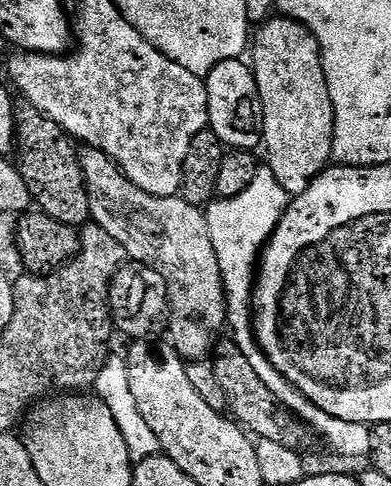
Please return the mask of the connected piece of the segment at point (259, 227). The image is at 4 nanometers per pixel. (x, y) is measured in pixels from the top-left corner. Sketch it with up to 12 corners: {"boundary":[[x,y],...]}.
{"boundary":[[259,165],[240,196],[204,213],[232,341],[287,410],[304,406],[258,346],[260,255],[288,205]]}

